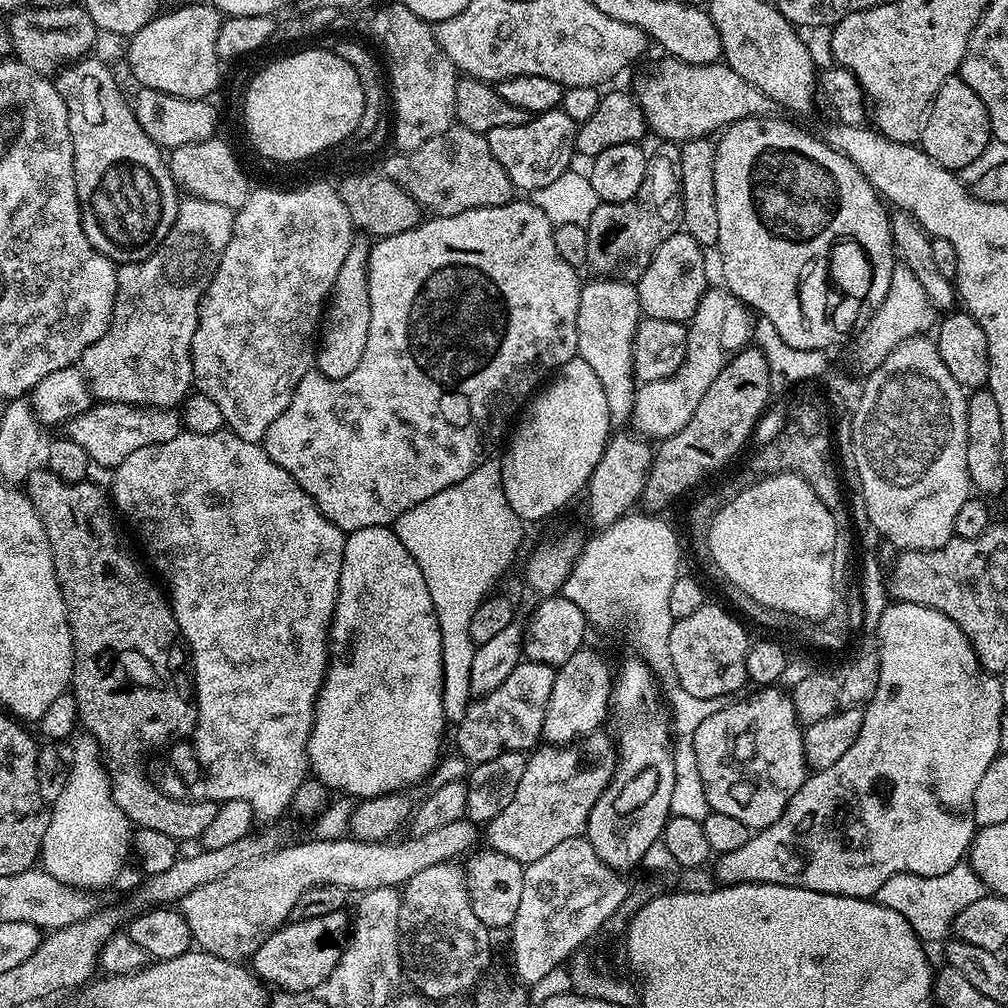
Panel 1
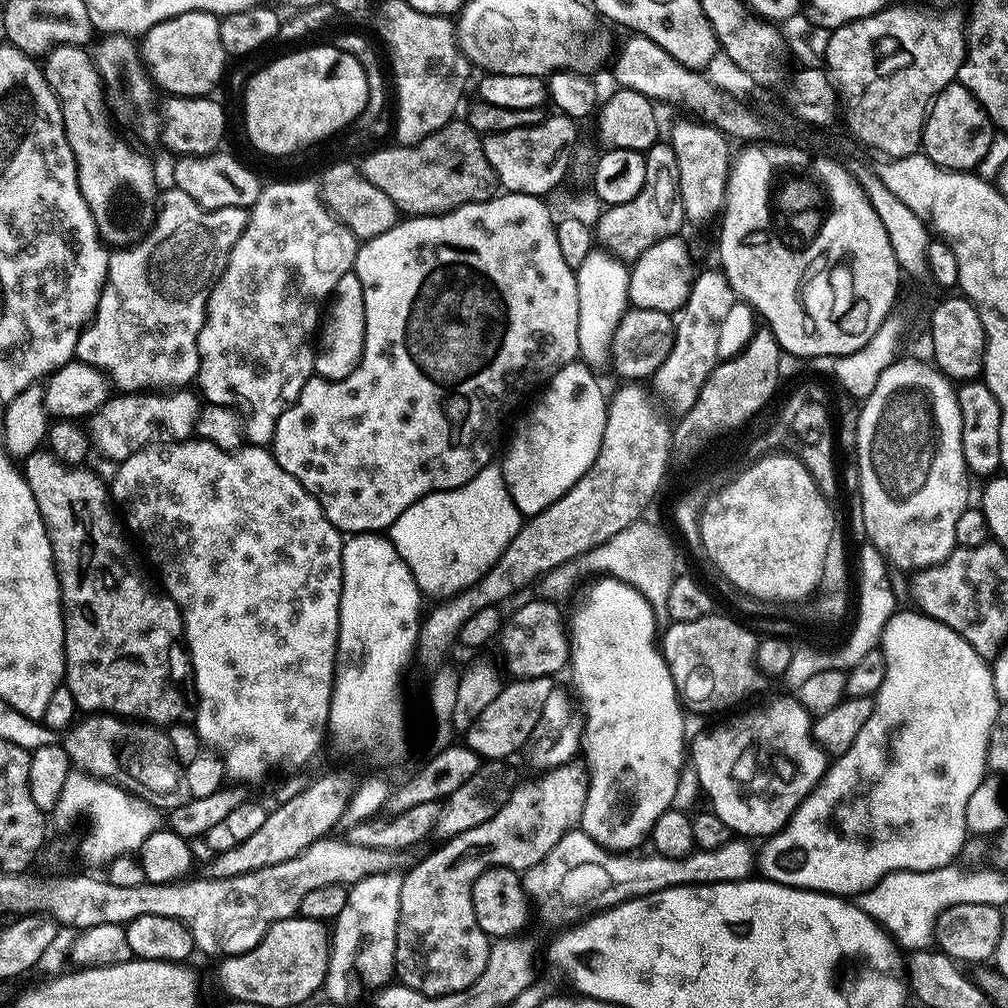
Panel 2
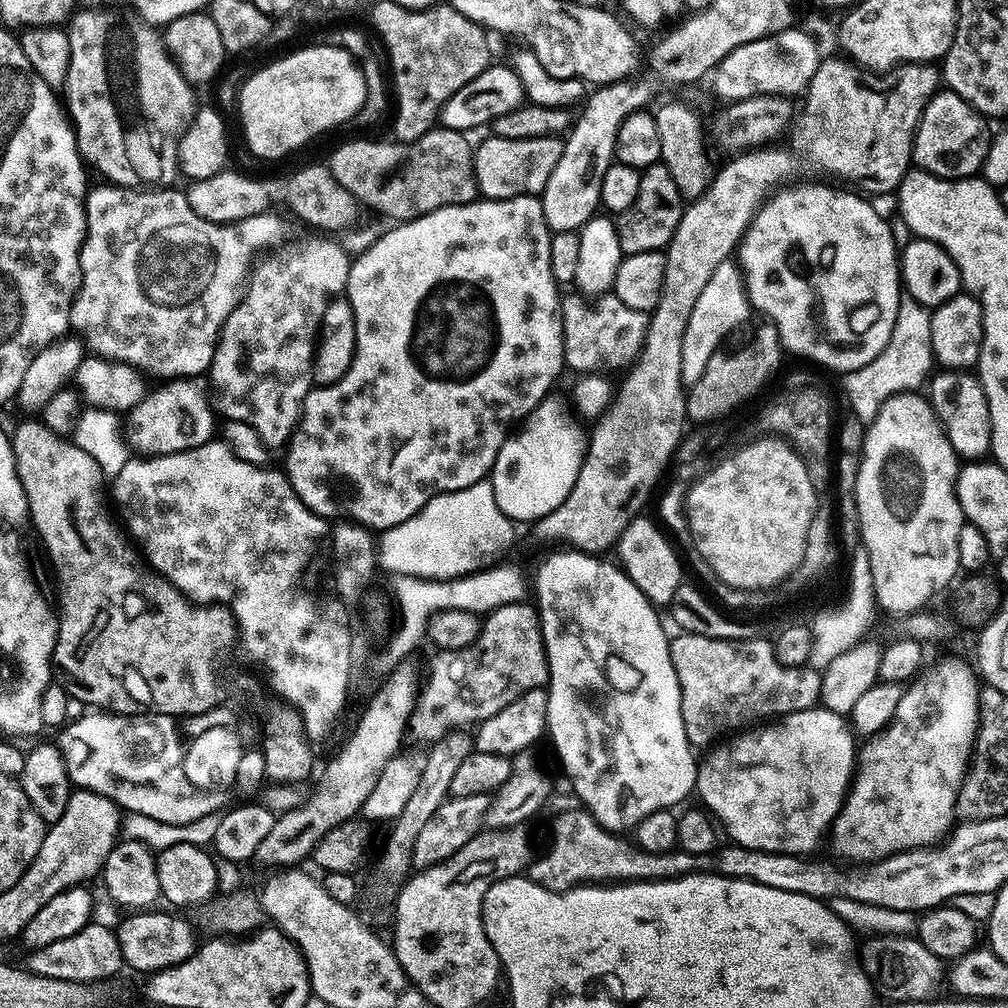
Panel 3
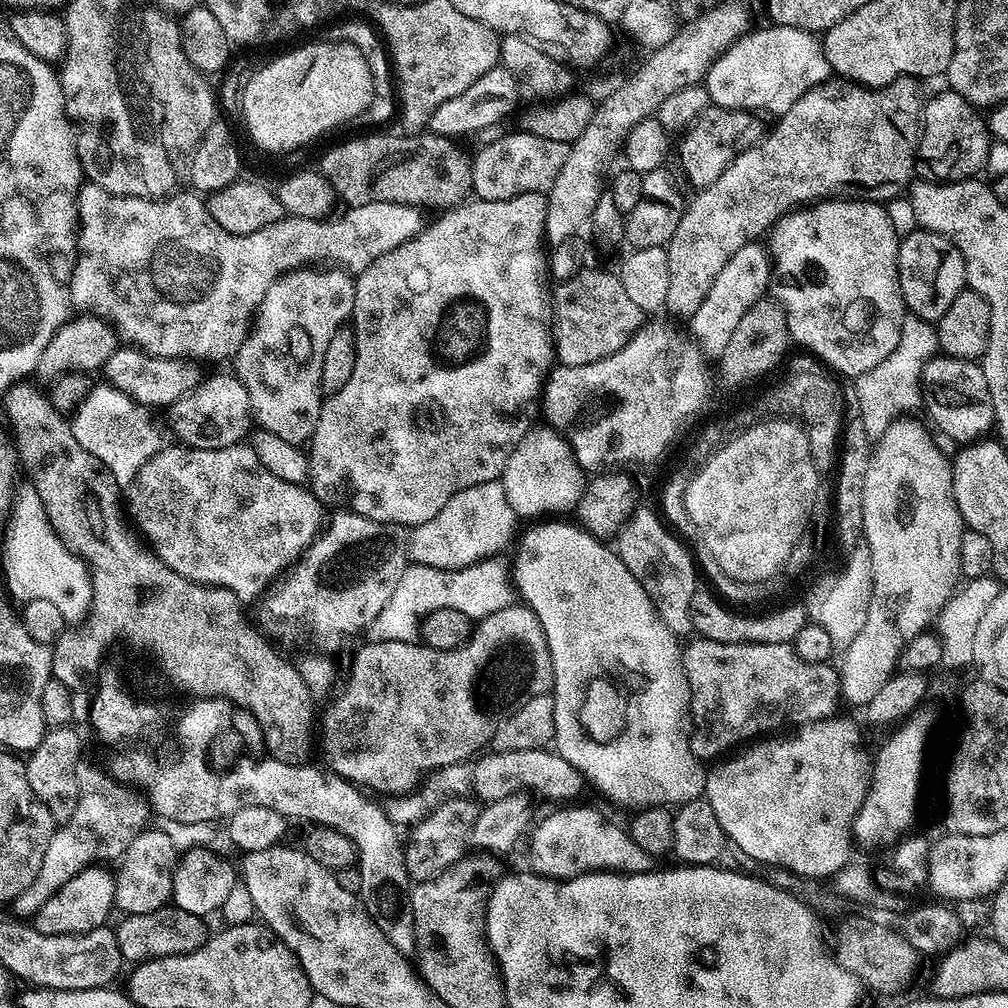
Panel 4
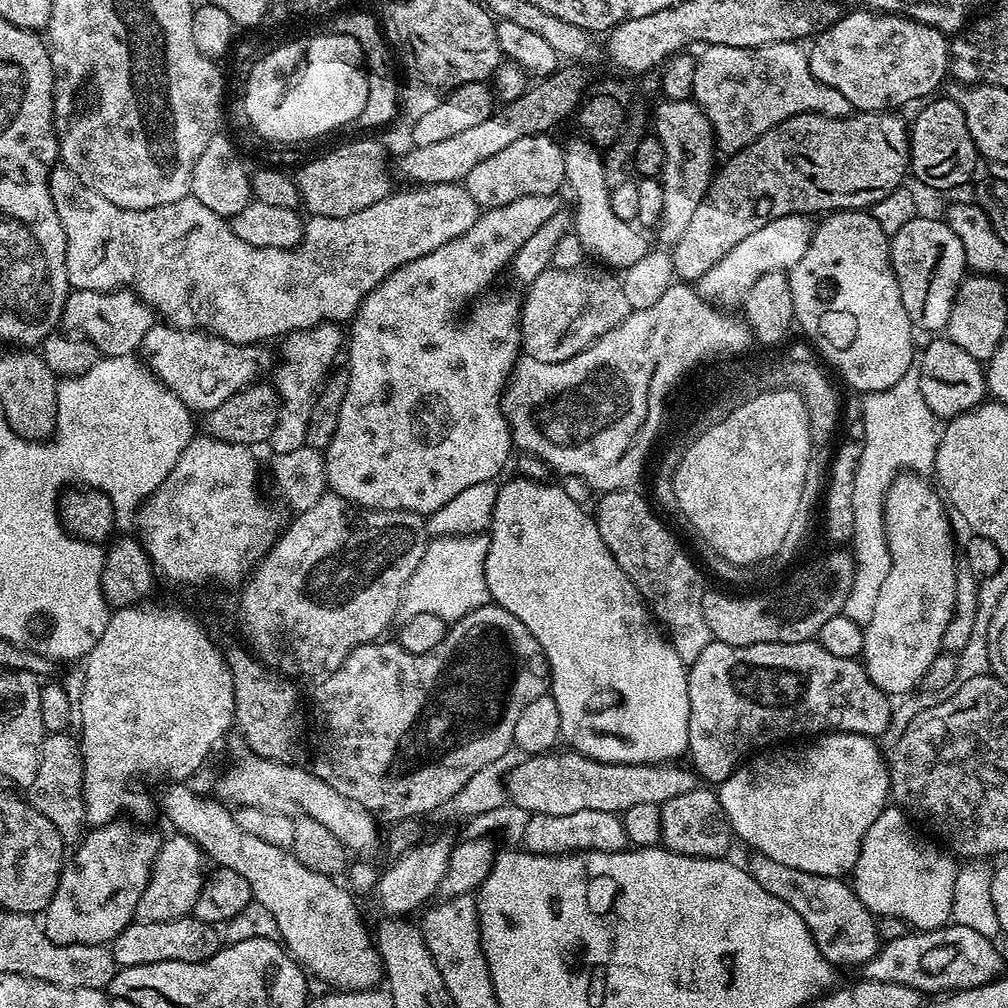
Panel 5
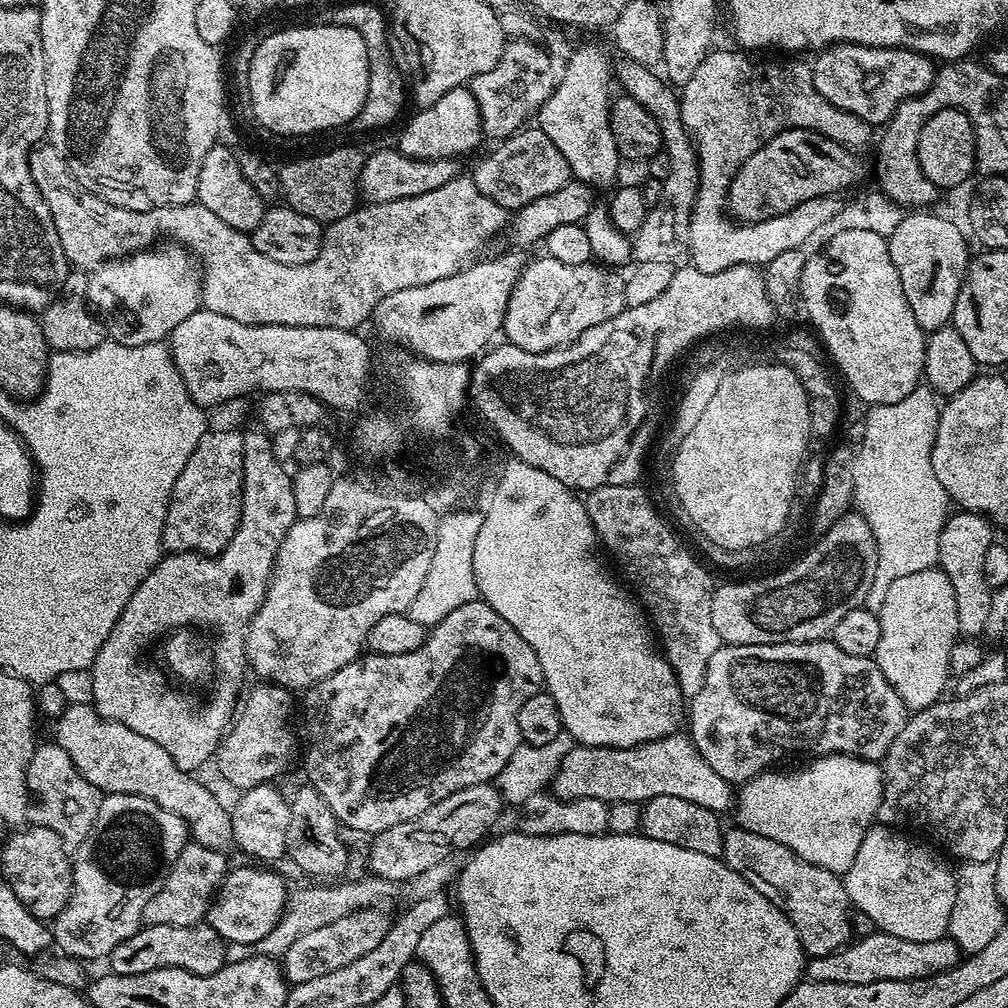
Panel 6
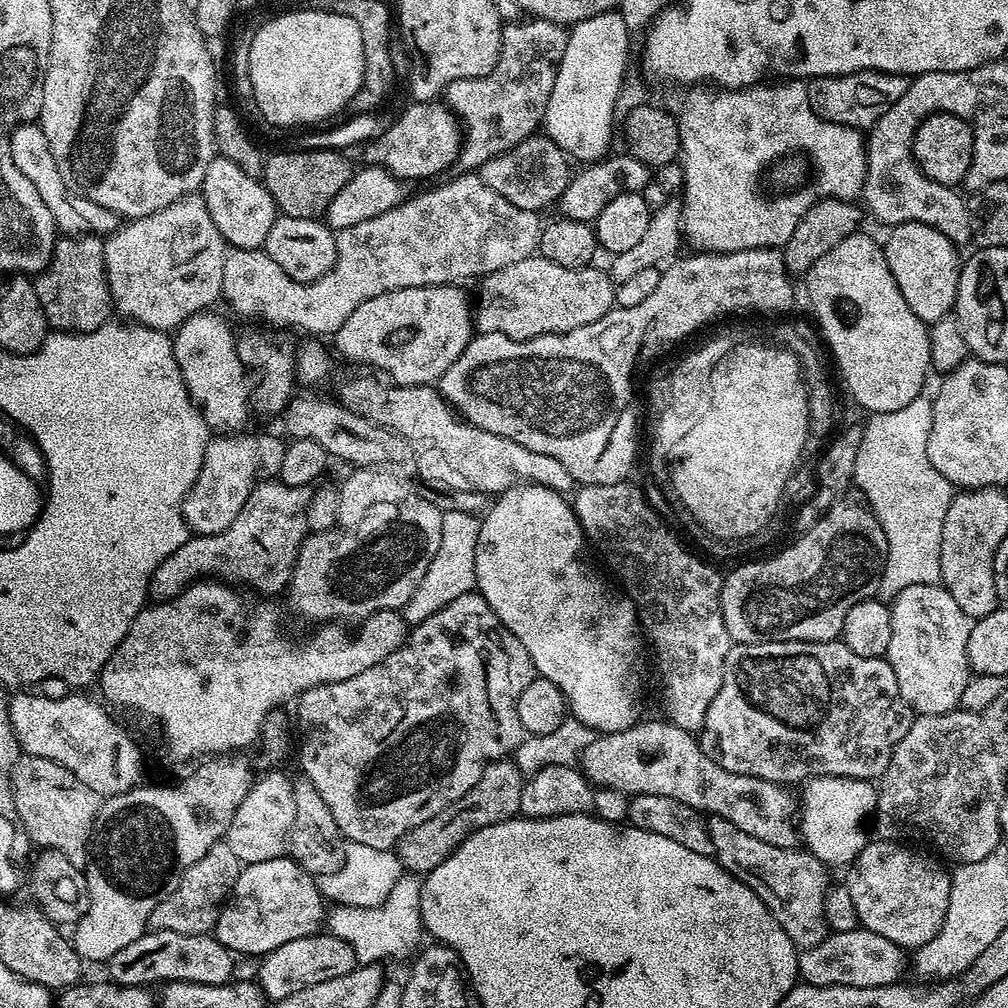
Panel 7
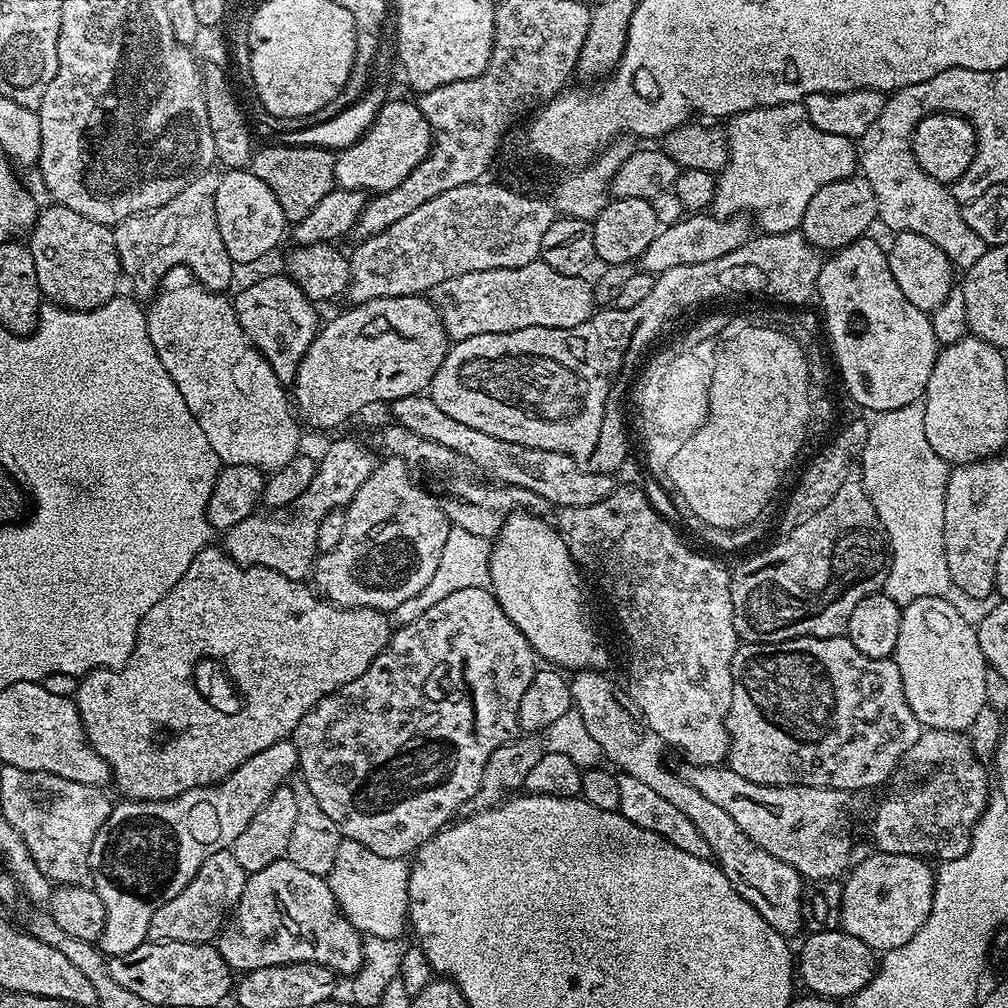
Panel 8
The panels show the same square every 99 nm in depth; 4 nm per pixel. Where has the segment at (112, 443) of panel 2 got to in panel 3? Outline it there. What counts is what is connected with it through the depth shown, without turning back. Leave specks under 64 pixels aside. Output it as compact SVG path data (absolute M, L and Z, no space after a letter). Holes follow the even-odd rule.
M168 378L156 389L145 391L144 397L126 413L126 443L133 453L141 457L165 456L182 450L197 448L209 443L212 436L212 404L208 401L209 389L200 378Z

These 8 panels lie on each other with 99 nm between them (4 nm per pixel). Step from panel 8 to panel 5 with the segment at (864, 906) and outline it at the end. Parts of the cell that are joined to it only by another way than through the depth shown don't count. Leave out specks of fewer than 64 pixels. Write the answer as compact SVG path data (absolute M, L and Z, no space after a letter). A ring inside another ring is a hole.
M885 806L878 818L874 818L874 826L870 826L862 838L858 862L850 873L850 883L857 898L877 917L898 918L909 929L929 932L952 920L958 864L939 843L931 844L915 830L913 821L903 808Z

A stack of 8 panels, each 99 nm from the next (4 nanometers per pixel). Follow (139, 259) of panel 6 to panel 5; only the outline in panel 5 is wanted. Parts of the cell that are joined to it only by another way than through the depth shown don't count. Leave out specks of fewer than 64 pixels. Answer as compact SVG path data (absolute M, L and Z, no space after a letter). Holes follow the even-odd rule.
M78 288L69 291L64 303L63 327L75 330L89 340L101 357L133 355L139 349L142 338L146 338L146 330L150 330L153 323L153 309L131 290L95 292Z

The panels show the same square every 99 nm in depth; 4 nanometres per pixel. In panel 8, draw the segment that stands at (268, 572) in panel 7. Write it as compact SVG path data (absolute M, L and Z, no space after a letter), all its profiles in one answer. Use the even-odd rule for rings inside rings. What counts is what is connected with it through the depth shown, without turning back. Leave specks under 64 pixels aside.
M360 440L334 441L325 450L324 457L319 457L314 478L310 482L310 486L306 486L304 493L293 504L289 504L286 510L272 510L264 514L268 516L250 515L238 522L233 528L225 531L222 536L224 538L222 541L224 551L228 553L230 558L237 560L239 564L262 566L291 580L307 581L314 572L318 555L318 528L322 524L322 520L327 517L328 512L333 512L336 509L347 509L348 504L354 498L354 494L358 494L362 482L366 482L366 478L370 478L370 474L376 469L378 456L375 451L373 452Z

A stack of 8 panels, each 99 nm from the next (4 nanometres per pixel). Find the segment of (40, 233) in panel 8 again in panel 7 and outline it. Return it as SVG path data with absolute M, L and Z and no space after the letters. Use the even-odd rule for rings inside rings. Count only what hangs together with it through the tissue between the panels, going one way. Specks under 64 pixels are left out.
M61 235L52 251L52 261L35 277L34 283L49 329L93 332L113 319L114 305L104 265L104 240L99 235Z

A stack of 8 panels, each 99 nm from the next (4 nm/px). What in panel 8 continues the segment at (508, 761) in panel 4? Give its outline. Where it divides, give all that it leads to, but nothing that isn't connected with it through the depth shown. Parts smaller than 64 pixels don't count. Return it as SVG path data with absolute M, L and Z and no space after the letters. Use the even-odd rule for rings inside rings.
M719 764L685 769L682 775L694 790L710 798L714 806L722 806L746 838L762 846L766 854L774 854L774 858L782 858L782 862L797 868L805 881L837 879L849 871L852 840L840 825L840 815L850 800L849 793L805 784L755 784L750 778L742 778L742 774L734 774L734 770Z

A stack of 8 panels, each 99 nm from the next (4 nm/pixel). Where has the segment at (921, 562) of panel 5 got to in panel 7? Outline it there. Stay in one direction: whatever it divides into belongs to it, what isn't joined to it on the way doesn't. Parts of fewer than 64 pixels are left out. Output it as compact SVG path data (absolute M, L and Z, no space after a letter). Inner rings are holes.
M939 583L912 585L891 601L890 646L886 657L898 678L900 696L906 698L913 713L921 716L946 714L960 708L970 669L966 658L966 638L970 638L970 619Z

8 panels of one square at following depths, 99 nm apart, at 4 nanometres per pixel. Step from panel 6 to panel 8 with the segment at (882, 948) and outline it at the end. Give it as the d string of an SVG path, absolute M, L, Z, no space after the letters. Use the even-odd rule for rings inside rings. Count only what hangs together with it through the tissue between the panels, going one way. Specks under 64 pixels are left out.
M808 932L804 945L798 948L798 980L805 984L814 996L825 996L828 1000L847 1001L865 988L878 967L877 953L849 932Z

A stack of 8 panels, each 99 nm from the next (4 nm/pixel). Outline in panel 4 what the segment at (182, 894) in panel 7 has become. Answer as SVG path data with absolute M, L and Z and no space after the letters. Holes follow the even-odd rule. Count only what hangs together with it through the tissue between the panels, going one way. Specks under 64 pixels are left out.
M152 826L140 832L118 861L120 872L116 908L122 910L124 916L133 916L154 914L154 910L169 907L172 899L172 872L176 868L177 859L176 844L162 829Z

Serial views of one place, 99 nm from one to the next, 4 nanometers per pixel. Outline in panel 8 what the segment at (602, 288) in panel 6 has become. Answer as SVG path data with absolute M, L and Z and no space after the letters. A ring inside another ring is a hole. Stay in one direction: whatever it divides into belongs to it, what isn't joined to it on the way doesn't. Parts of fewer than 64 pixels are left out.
M539 259L526 266L517 268L499 268L498 270L478 270L470 274L455 276L452 280L438 282L430 293L432 304L438 310L440 321L449 341L474 338L474 334L494 334L495 332L513 332L526 330L530 326L539 328L573 328L592 317L594 301L592 284L584 276L558 274L550 270L544 261Z

